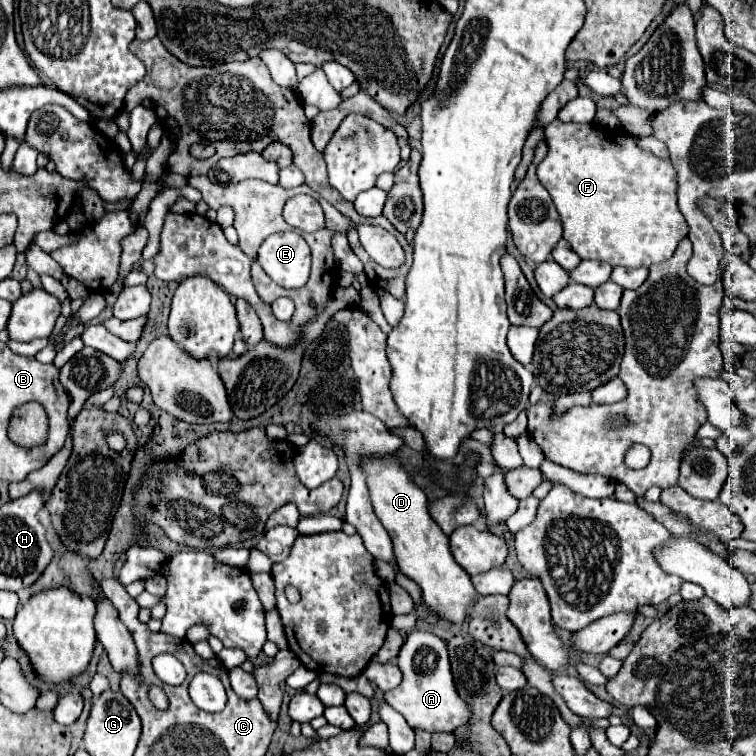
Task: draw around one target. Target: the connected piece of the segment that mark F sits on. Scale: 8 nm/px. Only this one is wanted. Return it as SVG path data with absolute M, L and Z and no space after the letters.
M554 119L548 127L544 127L548 155L538 165L536 175L560 213L564 239L572 245L580 259L598 259L610 263L612 267L650 267L652 263L666 261L674 255L678 243L688 235L686 219L676 205L676 169L670 159L660 159L650 151L640 149L636 137L608 131L622 129L608 129L596 121L580 125L562 123L560 119Z

